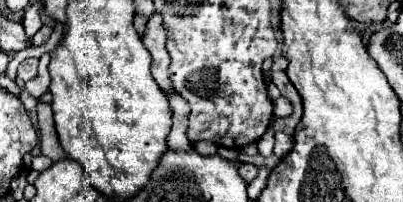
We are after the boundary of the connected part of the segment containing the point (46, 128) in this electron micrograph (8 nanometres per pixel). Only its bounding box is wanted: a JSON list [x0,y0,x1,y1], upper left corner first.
[37,103,65,161]

